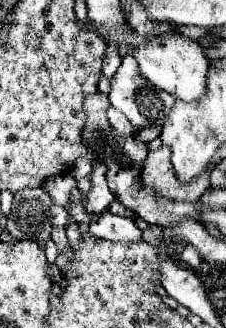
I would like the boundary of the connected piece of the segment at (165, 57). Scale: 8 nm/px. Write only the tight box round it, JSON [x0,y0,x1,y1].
[136,34,210,102]

